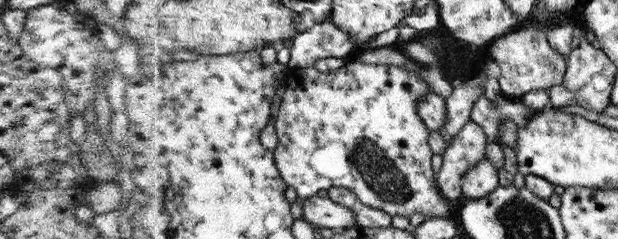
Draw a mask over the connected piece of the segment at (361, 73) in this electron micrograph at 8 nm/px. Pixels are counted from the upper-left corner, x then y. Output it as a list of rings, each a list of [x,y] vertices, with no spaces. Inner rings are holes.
[[[396,52],[396,58],[398,58],[398,66],[395,63],[365,64],[352,59],[344,67],[330,72],[318,70],[315,66],[308,68],[293,67],[290,69],[286,75],[287,90],[283,94],[279,115],[275,121],[275,128],[280,141],[274,151],[277,155],[277,164],[281,169],[282,177],[289,182],[289,186],[296,189],[301,200],[317,196],[322,190],[329,191],[334,187],[346,187],[357,193],[362,205],[384,210],[395,217],[400,215],[409,218],[412,213],[430,215],[425,216],[425,218],[452,217],[451,201],[445,200],[441,196],[439,188],[436,188],[437,178],[434,178],[434,170],[432,170],[432,164],[430,164],[432,150],[428,148],[428,126],[424,126],[425,121],[422,120],[419,112],[419,104],[421,104],[422,99],[426,98],[426,95],[430,94],[433,89],[409,67],[413,60],[409,59],[405,52]]]

